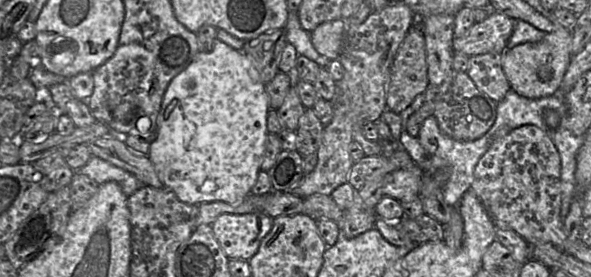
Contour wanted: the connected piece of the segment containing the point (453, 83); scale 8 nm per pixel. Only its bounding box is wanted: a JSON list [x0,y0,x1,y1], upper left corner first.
[425,69,497,141]

